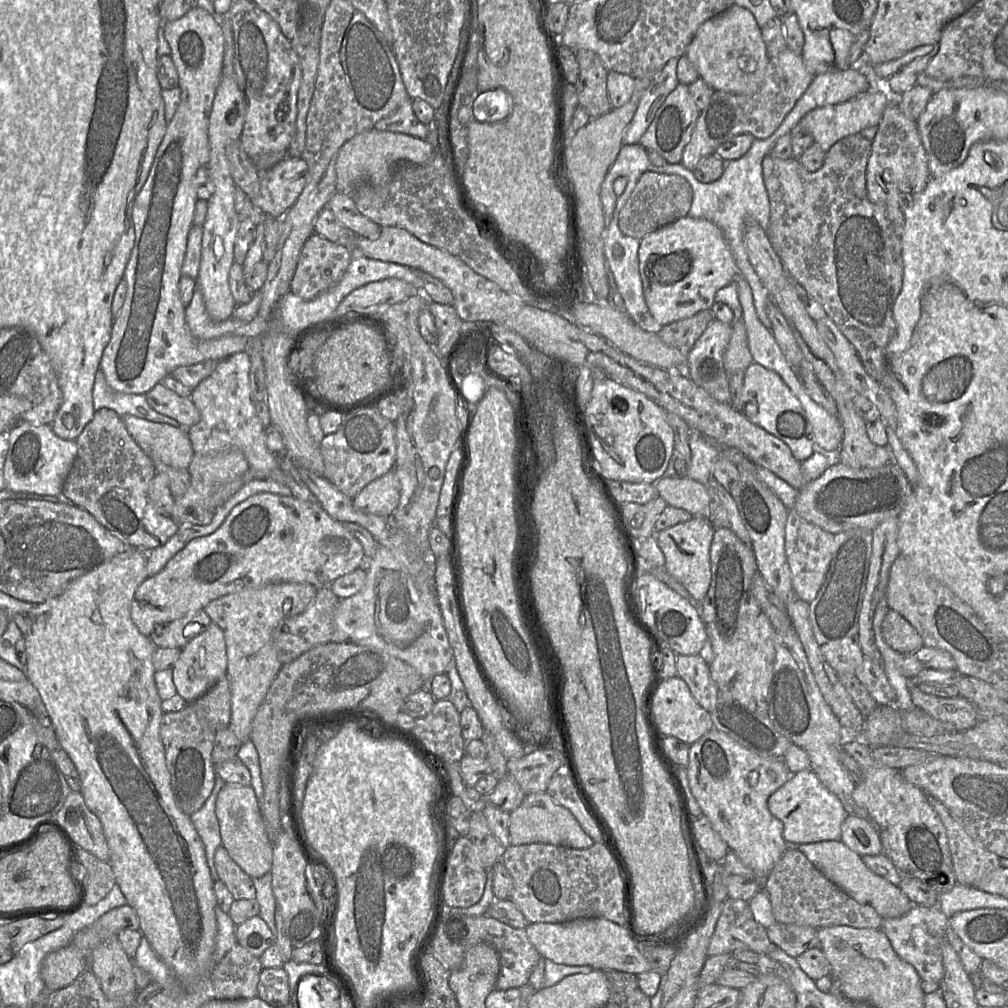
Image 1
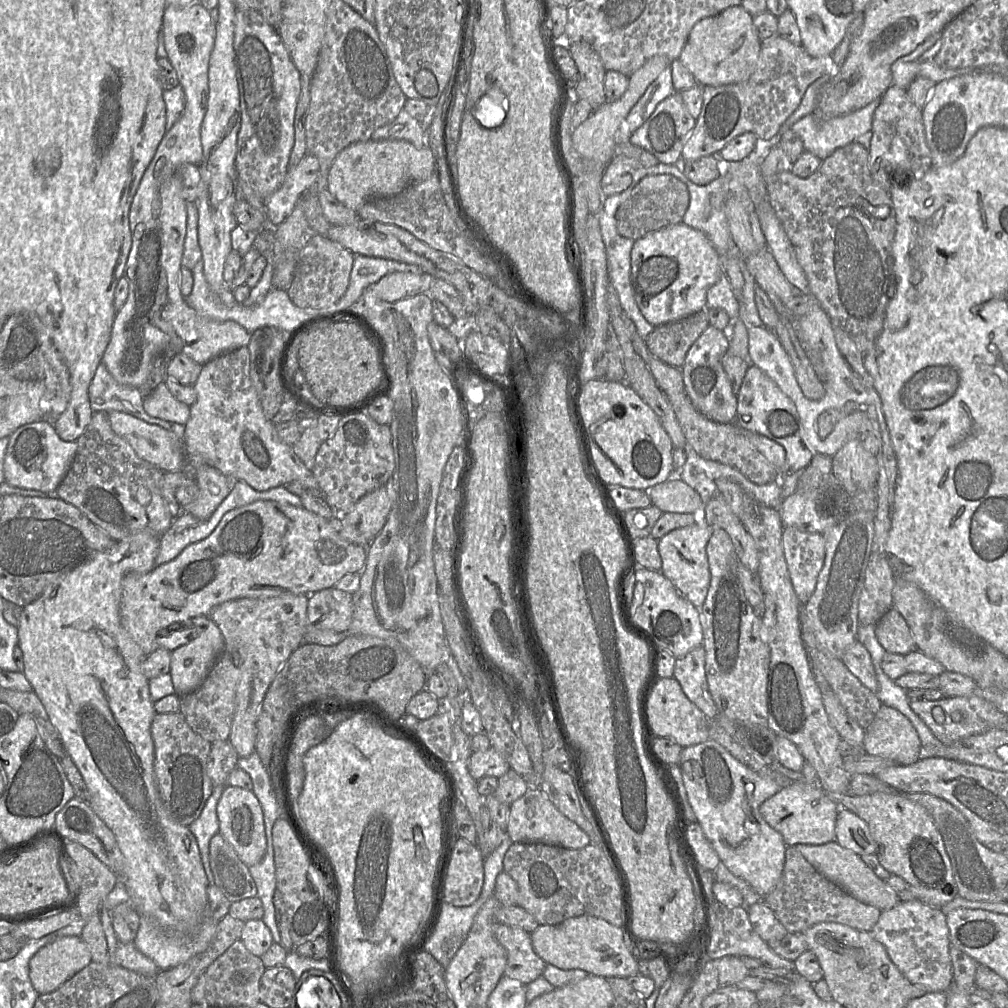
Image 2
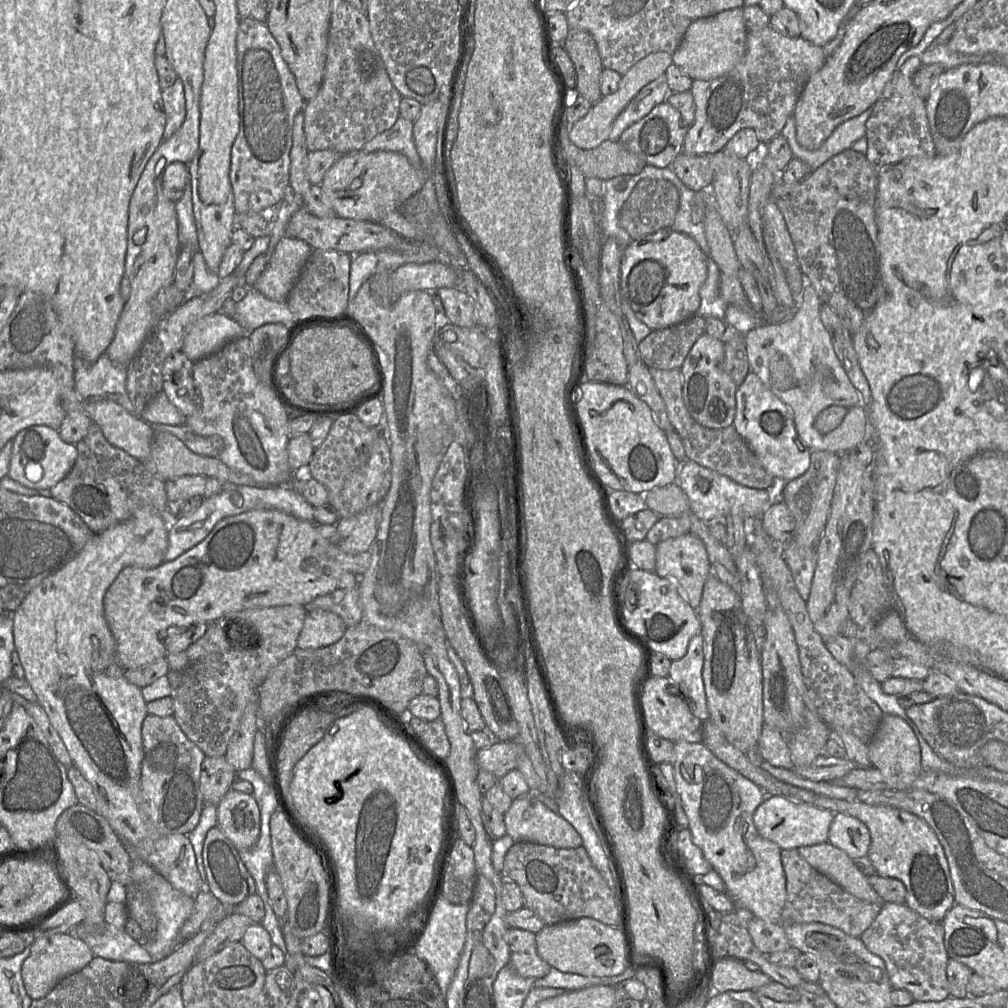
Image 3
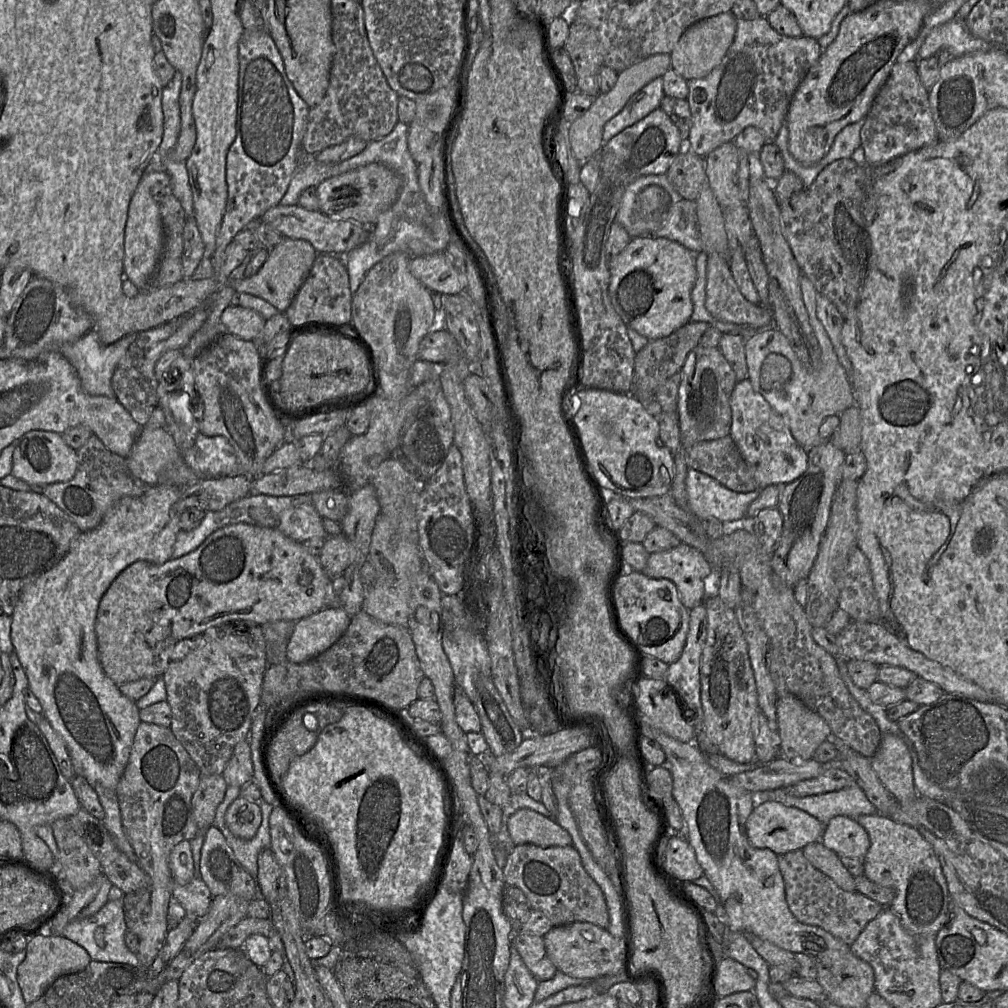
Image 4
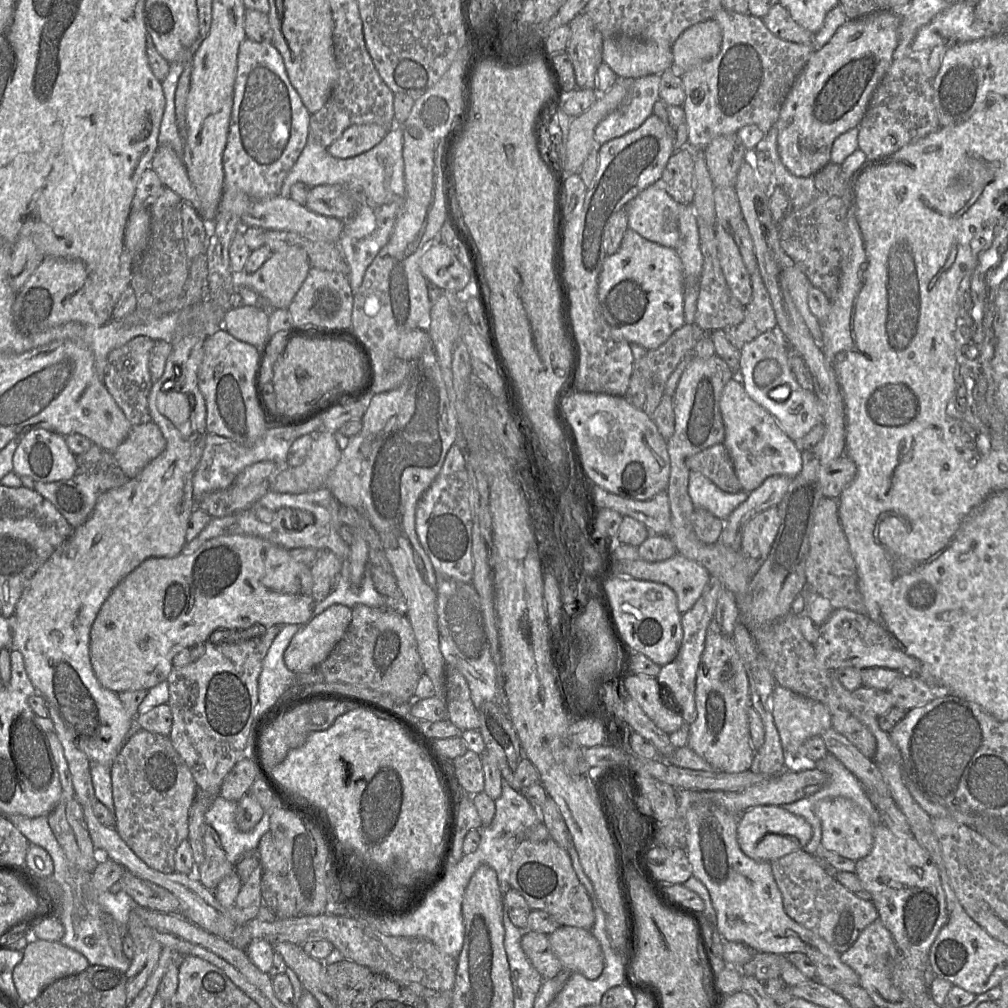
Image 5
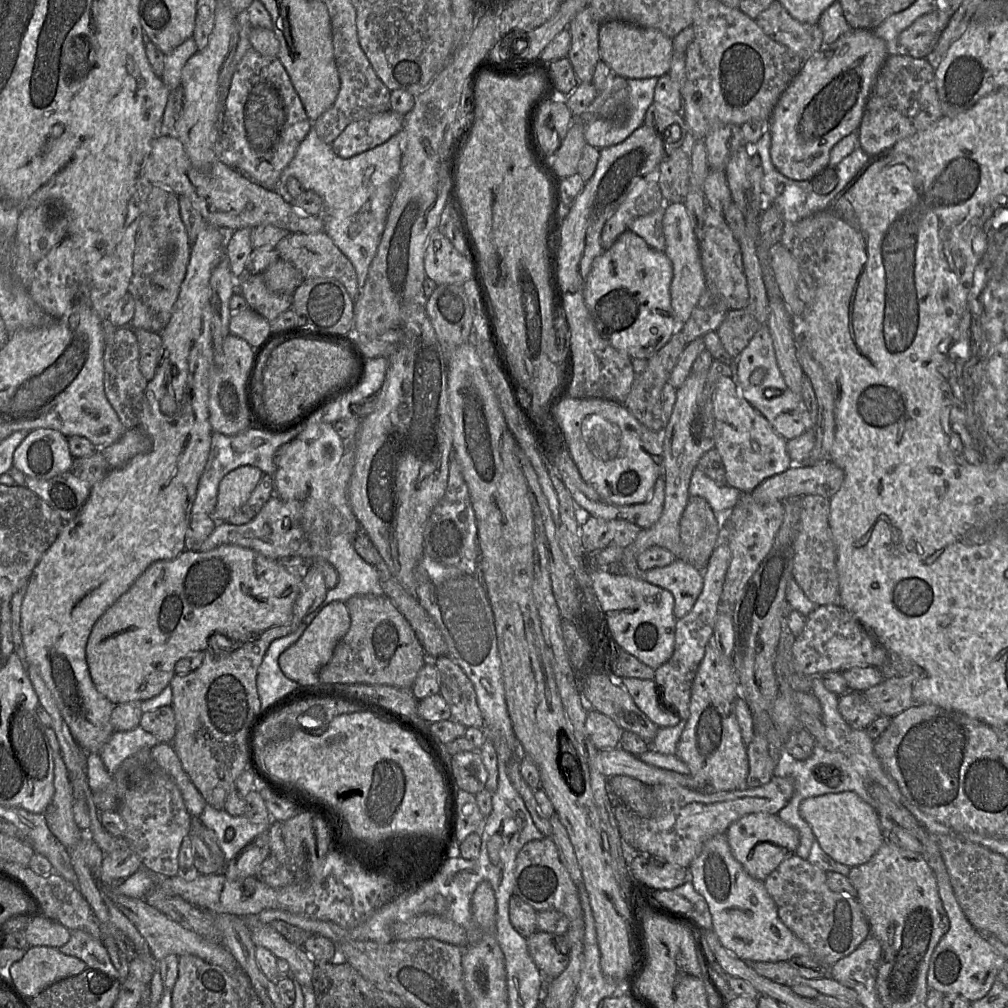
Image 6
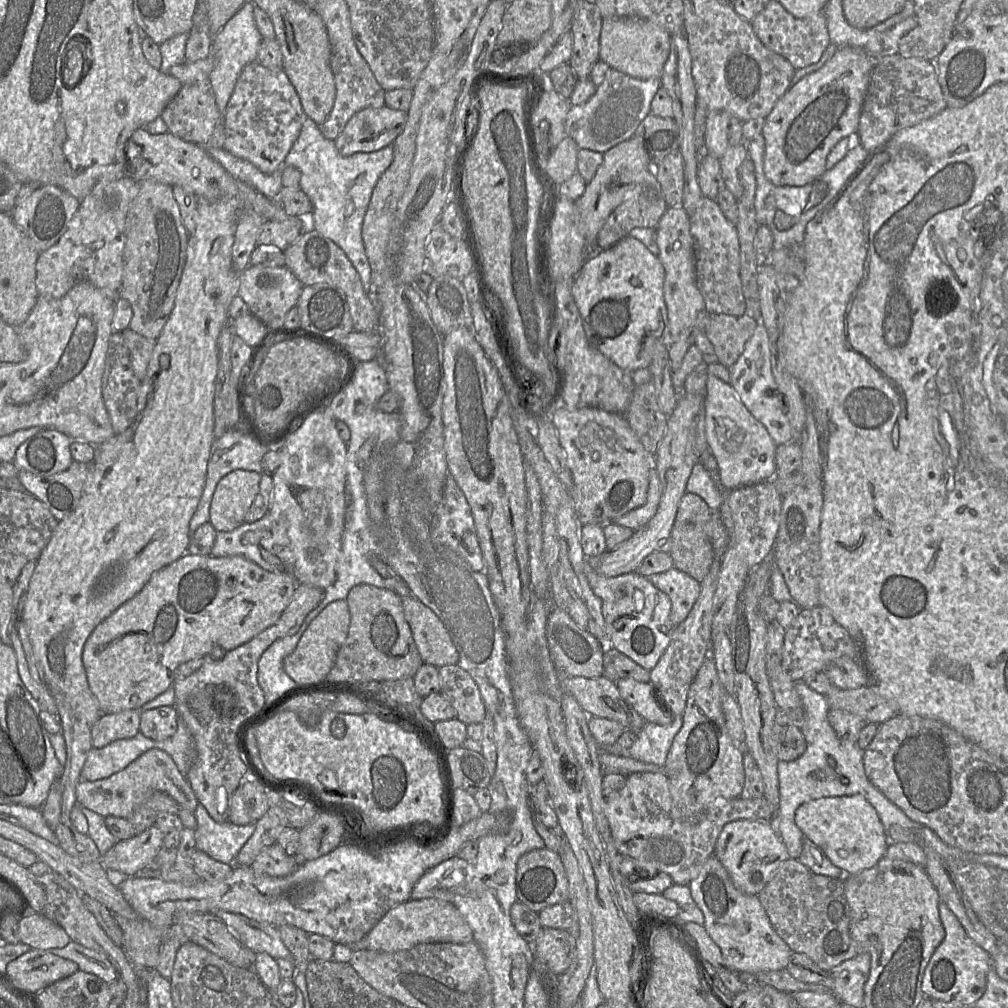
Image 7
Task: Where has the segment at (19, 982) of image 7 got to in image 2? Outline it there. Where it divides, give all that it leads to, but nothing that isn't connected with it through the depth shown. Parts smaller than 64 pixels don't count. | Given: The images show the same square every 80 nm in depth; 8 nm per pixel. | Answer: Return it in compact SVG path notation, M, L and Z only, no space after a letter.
M66 936L40 948L29 961L29 978L39 995L55 991L92 962L81 937Z

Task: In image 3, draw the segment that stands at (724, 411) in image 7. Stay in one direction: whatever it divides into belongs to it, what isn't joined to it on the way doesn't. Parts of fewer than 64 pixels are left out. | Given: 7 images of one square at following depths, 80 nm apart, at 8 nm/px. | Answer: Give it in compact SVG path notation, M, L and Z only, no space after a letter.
M752 371L737 386L736 411L732 424L773 478L783 478L788 482L808 469L811 450L797 433L791 407L778 398Z

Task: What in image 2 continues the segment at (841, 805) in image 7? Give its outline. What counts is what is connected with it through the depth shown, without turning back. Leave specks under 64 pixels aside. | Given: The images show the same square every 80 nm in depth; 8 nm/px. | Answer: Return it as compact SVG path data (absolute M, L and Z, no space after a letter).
M840 809L837 815L835 841L859 856L877 852L877 843L868 824L858 815L846 809Z

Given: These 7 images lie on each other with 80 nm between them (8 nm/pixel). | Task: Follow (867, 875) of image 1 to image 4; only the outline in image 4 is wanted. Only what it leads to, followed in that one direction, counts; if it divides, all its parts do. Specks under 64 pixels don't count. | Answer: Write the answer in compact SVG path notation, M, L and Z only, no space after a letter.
M821 841L808 844L802 851L812 866L827 875L841 889L855 892L854 876L842 864L836 852L826 848Z

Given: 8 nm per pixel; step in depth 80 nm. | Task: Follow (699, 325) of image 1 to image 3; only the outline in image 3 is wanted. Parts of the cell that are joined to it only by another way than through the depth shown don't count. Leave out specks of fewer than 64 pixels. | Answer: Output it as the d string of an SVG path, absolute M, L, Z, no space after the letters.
M693 315L668 327L652 330L638 345L648 368L680 369L696 340L704 333L705 318Z

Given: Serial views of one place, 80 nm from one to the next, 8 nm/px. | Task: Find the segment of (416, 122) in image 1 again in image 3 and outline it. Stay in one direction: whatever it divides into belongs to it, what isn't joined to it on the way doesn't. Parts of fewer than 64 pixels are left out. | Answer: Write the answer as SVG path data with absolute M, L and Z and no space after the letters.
M399 116L395 124L388 130L376 135L370 140L362 151L366 153L376 151L392 151L403 154L416 168L422 168L413 139L414 122Z

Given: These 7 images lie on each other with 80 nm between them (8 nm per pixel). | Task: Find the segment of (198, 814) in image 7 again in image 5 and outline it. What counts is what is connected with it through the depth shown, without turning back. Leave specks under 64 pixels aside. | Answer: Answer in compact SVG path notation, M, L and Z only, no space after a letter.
M215 796L205 814L206 824L218 833L227 859L235 864L243 855L256 851L261 837L270 828L270 814L265 811L259 823L249 832L237 828L237 802Z

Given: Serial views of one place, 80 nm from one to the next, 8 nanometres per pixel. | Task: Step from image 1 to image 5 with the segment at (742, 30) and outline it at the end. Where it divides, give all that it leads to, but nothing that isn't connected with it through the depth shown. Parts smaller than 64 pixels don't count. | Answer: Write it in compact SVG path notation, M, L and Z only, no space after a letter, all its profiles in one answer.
M714 19L690 26L672 44L673 67L683 73L716 56L721 48L722 31Z

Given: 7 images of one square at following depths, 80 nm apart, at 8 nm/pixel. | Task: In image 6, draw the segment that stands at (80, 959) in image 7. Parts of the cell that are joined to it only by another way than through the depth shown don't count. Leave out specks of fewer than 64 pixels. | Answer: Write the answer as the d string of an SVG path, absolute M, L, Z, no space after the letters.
M73 930L69 941L58 949L63 954L81 959L87 968L98 969L117 978L117 971L102 939L82 930Z

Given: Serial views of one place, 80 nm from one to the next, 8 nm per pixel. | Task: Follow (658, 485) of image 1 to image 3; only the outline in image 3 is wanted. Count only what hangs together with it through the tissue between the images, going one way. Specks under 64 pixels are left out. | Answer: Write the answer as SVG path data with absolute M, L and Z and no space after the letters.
M677 482L651 489L645 493L645 502L647 508L663 516L690 512L688 497Z

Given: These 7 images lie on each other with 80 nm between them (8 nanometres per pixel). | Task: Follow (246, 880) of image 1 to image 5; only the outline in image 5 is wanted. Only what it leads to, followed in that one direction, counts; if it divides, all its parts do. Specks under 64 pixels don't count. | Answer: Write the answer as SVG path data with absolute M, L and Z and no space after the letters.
M208 824L204 831L204 861L199 869L201 883L212 892L234 871L234 864L227 859L218 833Z

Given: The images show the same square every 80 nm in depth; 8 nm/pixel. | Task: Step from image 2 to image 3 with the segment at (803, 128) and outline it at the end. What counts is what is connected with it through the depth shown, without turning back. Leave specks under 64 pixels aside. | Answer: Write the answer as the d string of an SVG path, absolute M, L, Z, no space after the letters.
M872 107L836 127L832 134L816 150L803 148L796 138L796 126L790 117L782 130L782 135L788 135L791 148L796 159L809 166L816 166L824 160L829 160L842 151L851 148L854 142L865 136L866 122L872 113Z

